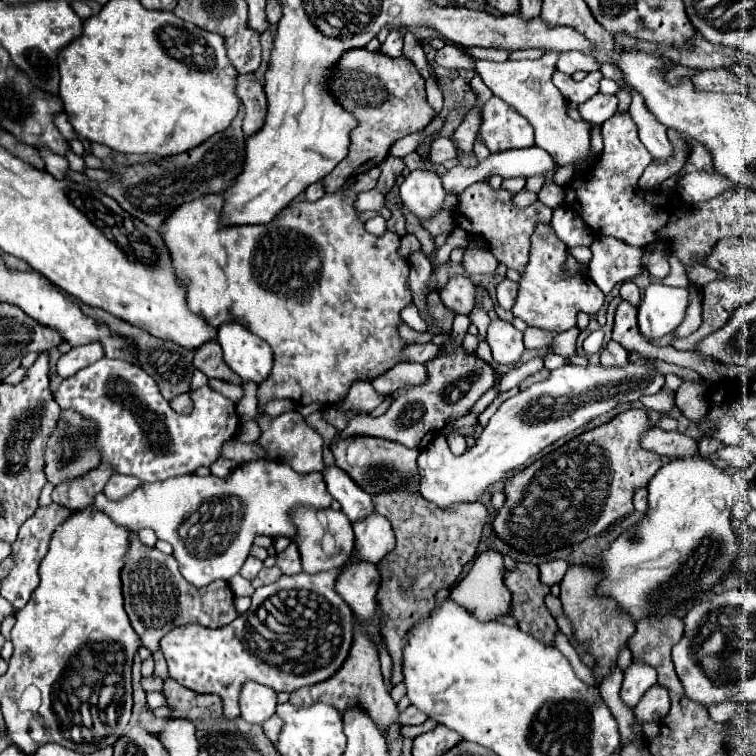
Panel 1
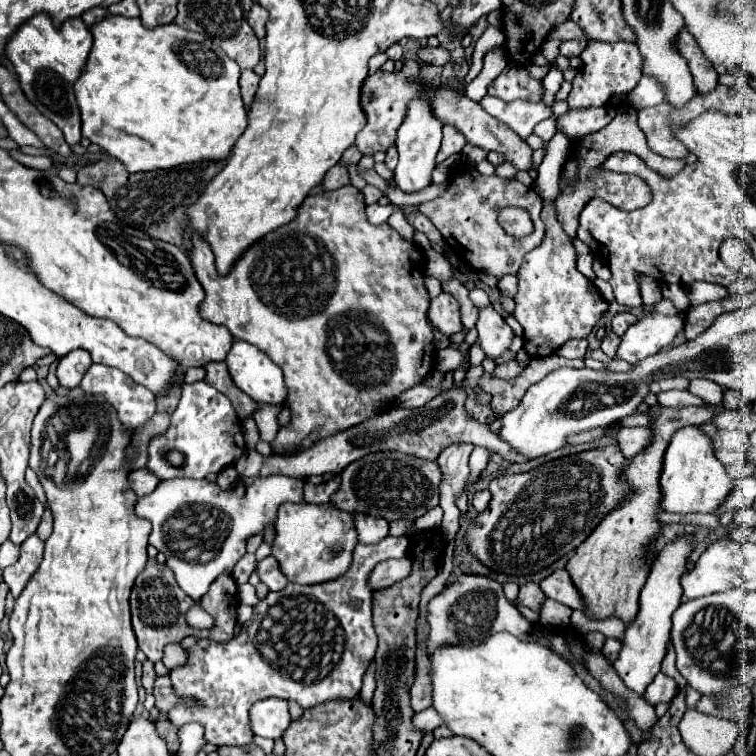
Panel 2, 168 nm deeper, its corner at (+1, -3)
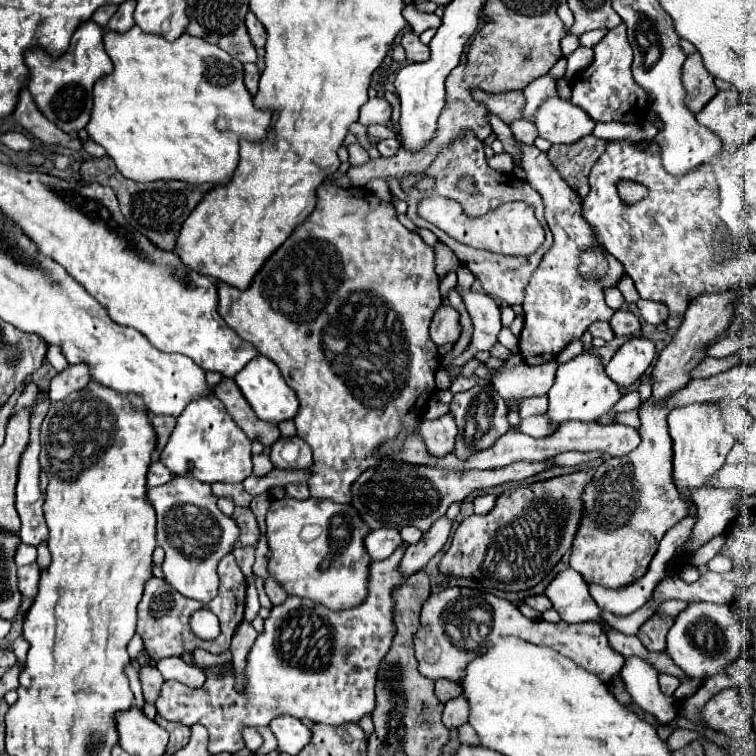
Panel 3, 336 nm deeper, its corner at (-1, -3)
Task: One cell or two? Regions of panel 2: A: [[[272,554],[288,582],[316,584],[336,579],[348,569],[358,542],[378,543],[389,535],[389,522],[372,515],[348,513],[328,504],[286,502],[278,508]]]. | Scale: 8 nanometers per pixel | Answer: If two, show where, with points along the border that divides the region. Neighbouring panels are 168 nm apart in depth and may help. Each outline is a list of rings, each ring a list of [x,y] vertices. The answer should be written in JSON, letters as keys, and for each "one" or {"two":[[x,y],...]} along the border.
{"A":{"two":[[352,513],[354,527],[358,541]]}}

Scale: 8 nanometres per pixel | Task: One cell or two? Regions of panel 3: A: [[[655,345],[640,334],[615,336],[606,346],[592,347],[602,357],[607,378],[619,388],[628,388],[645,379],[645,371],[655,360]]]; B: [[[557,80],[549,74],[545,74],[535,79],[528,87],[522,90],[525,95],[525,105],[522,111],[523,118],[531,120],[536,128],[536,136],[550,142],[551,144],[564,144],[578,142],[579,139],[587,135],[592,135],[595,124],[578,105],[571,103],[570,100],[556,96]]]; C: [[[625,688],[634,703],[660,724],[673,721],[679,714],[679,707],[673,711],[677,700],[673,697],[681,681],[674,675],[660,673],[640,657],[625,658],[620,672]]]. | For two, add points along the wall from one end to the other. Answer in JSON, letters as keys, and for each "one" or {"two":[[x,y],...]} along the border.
{"A":{"two":[[640,337],[628,339],[605,365]]},"B":{"two":[[555,96],[552,95],[545,98],[535,109],[531,120]]},"C":{"two":[[658,674],[657,682],[659,687],[666,694],[672,696]]}}

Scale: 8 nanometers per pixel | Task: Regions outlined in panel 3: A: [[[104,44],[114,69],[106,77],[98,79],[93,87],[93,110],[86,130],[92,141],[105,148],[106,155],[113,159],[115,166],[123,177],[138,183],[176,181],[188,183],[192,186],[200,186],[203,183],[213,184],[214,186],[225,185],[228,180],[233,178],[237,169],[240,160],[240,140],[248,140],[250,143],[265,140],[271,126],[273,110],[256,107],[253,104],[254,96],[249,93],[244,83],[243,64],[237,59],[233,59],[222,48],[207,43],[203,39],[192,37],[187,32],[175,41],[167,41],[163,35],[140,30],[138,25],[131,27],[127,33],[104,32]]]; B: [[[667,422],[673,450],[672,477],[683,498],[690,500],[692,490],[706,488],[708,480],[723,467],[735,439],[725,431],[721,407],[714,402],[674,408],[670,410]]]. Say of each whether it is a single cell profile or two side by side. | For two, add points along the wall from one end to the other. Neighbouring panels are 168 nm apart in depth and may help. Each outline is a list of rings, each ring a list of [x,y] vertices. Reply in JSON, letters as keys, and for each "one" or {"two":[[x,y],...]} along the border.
{"A":"one","B":"one"}

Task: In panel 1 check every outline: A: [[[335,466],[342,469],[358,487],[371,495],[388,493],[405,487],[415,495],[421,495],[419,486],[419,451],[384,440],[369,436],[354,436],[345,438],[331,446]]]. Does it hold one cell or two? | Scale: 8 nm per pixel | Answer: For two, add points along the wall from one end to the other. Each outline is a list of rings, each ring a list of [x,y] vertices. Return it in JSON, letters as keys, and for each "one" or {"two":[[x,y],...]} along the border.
{"A":"one"}

